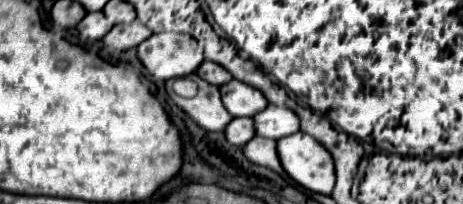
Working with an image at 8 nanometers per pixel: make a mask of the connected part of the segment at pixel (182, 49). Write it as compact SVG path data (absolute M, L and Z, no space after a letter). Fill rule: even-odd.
M158 33L138 45L138 59L152 79L188 77L204 61L200 45L180 33Z

